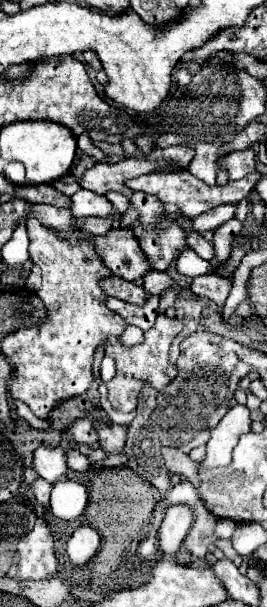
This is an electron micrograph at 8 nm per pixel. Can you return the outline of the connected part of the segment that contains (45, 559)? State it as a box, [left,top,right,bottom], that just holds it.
[18,520,58,580]

